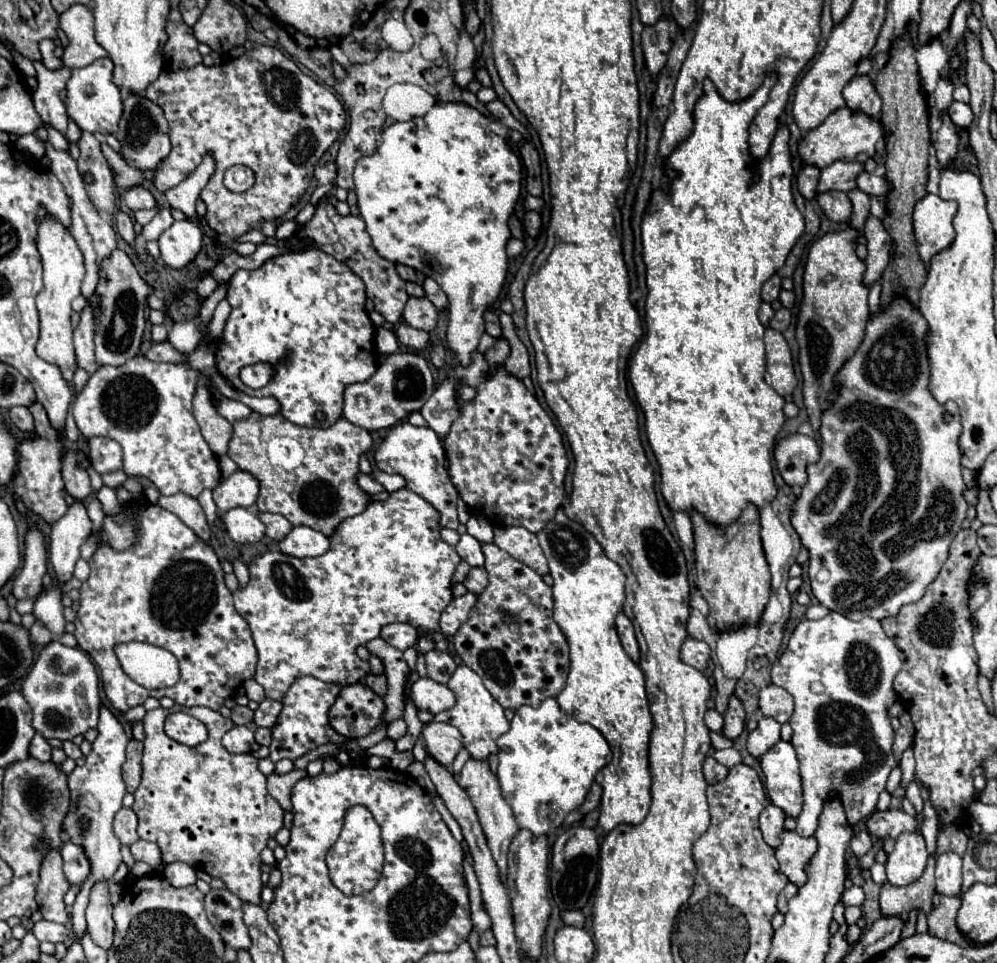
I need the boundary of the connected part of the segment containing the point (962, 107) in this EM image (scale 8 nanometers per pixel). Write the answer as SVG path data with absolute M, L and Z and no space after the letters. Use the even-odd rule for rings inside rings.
M953 102L949 106L949 118L957 128L969 128L969 124L973 122L973 112L967 104L961 102Z

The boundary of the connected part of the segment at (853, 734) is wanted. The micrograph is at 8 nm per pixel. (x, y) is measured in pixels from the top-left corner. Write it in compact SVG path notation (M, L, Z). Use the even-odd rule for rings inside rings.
M829 612L821 620L801 620L793 630L785 652L777 658L771 670L773 684L785 688L795 700L795 712L789 720L793 728L793 746L801 764L803 780L803 810L797 818L795 832L799 836L813 836L823 804L839 798L847 816L847 826L855 826L869 818L877 808L877 798L885 790L891 770L897 766L893 756L893 728L887 706L895 702L893 678L901 670L899 648L885 634L875 618L853 622L837 612Z

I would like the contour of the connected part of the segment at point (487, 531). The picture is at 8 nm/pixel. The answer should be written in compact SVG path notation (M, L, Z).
M471 516L467 522L467 532L477 538L481 544L483 542L493 542L493 528L489 524L489 520L485 520L483 516Z

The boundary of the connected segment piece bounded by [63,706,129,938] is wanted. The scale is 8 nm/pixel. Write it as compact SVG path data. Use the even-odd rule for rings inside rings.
M107 706L99 708L99 736L93 740L93 748L87 756L85 766L77 766L69 774L69 790L71 790L71 808L65 816L63 832L73 840L75 844L81 844L89 856L91 862L91 876L83 882L81 892L77 894L77 900L73 904L71 912L71 926L75 932L75 938L81 938L81 932L85 932L85 908L89 902L89 888L93 886L93 880L111 880L117 866L121 864L121 842L117 840L113 832L113 816L121 808L121 798L125 792L125 782L121 778L121 766L125 762L125 746L129 742L123 724L113 716L113 712Z

